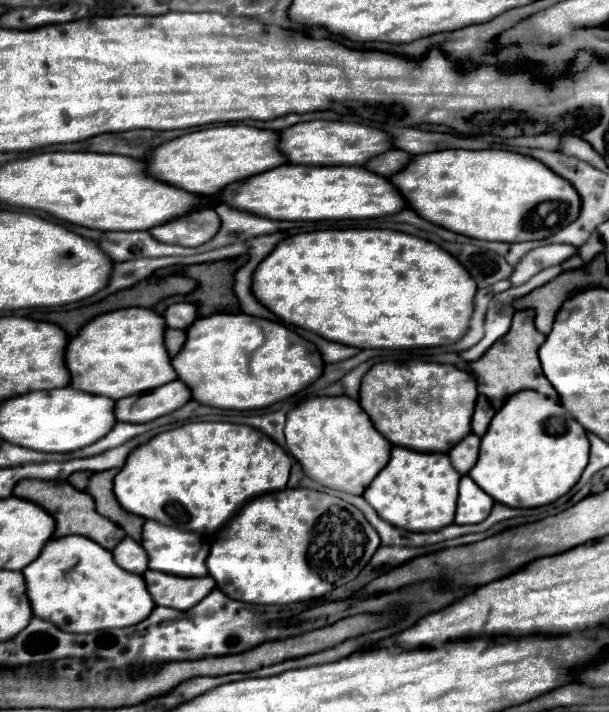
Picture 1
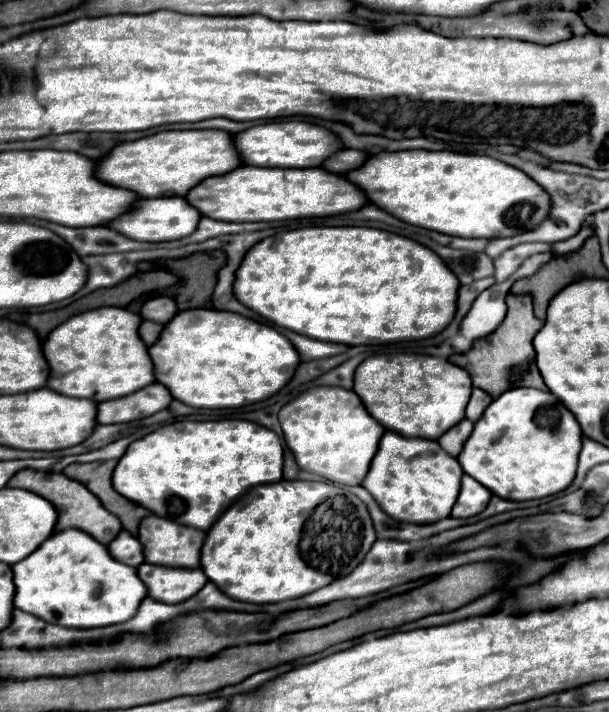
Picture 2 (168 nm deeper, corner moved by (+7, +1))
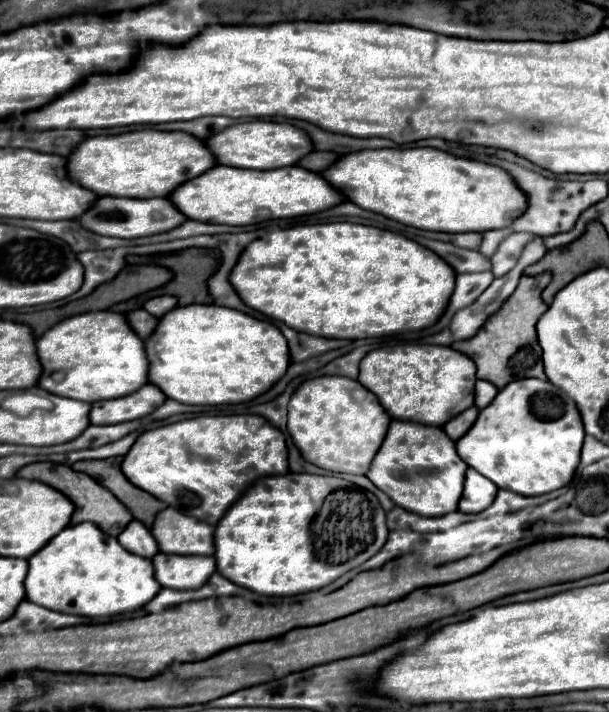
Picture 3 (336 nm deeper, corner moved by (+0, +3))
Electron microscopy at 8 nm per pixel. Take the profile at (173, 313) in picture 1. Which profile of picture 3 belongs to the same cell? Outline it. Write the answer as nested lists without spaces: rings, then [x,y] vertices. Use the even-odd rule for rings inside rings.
[[[158,296],[158,298],[152,298],[144,304],[144,310],[150,312],[152,316],[160,318],[164,316],[168,310],[172,310],[176,306],[176,298],[174,296]]]

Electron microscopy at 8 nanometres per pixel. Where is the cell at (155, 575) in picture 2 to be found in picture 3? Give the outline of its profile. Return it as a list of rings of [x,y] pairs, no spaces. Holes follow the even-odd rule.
[[[156,554],[154,576],[164,588],[174,590],[192,590],[200,588],[214,572],[216,560],[214,556],[188,556],[180,558],[176,554]]]

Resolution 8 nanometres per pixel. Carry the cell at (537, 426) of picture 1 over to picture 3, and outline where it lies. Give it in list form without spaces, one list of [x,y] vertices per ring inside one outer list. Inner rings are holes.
[[[522,378],[496,394],[472,430],[456,442],[458,456],[498,488],[540,496],[566,486],[580,464],[584,426],[572,398],[548,380]]]

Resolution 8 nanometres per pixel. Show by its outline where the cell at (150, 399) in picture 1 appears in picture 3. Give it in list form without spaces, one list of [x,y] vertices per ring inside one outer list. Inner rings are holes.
[[[144,384],[140,390],[124,396],[124,398],[114,398],[114,400],[104,400],[104,402],[94,402],[90,408],[90,424],[120,424],[128,420],[138,420],[152,410],[156,410],[166,396],[152,384]]]

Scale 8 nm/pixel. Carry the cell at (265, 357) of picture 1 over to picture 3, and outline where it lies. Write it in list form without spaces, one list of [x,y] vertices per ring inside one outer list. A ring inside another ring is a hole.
[[[214,304],[176,306],[158,320],[144,348],[150,362],[148,382],[182,404],[248,402],[272,388],[290,364],[288,342],[274,324]]]

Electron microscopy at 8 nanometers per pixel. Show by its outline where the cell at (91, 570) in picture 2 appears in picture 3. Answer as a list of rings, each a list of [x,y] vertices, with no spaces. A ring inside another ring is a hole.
[[[92,522],[64,528],[28,564],[28,576],[24,580],[26,598],[64,614],[98,618],[138,610],[162,588],[154,578],[150,558],[140,558],[124,550],[116,538],[104,534]]]

